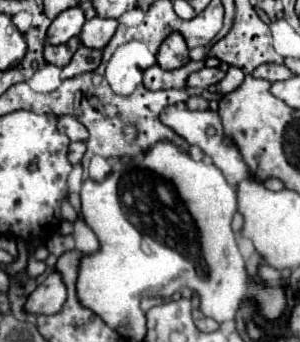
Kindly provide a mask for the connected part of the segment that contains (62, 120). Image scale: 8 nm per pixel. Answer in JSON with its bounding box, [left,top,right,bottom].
[57,117,89,141]

